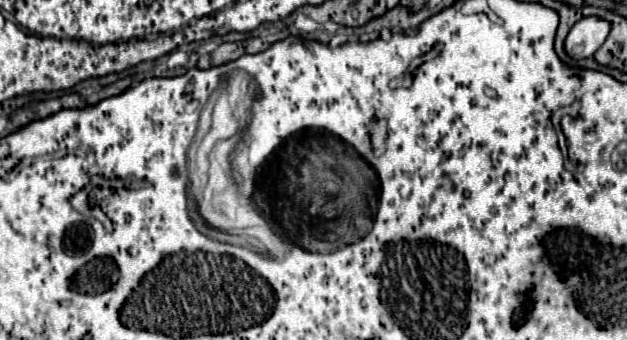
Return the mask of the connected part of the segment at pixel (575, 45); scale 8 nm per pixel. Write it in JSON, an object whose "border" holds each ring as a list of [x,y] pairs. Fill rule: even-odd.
{"border":[[[597,17],[581,19],[579,23],[571,27],[569,35],[565,37],[565,43],[563,43],[565,53],[575,61],[591,57],[607,39],[609,27],[611,25],[607,21],[597,19]]]}

